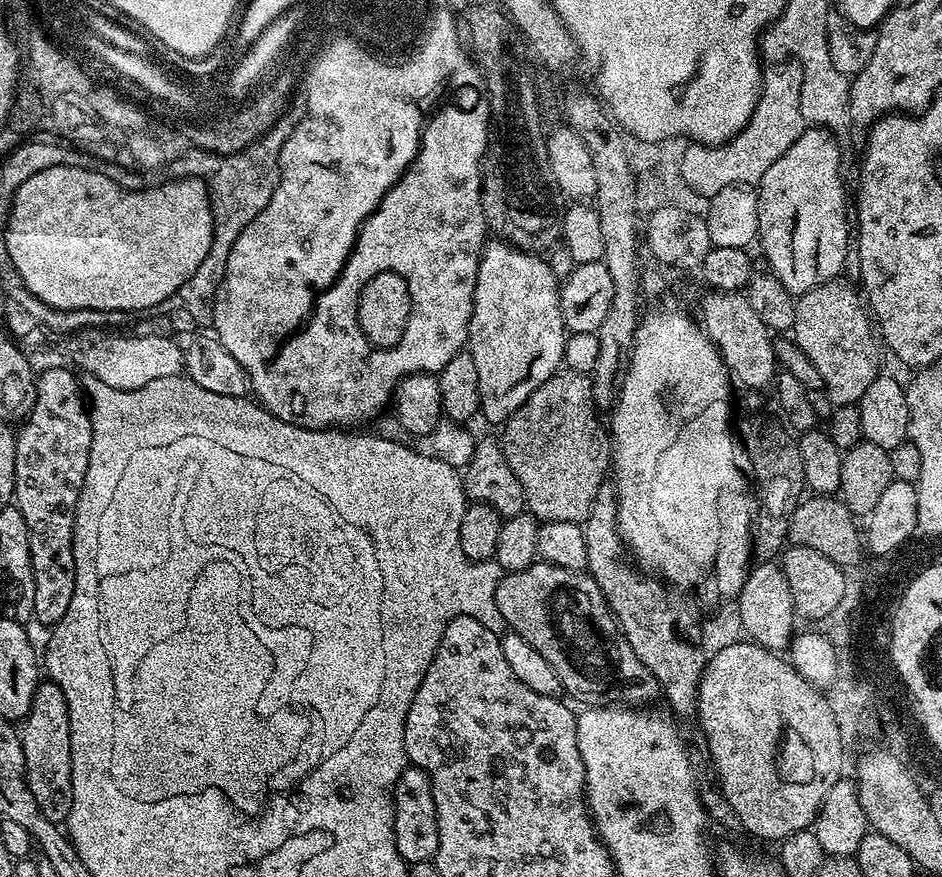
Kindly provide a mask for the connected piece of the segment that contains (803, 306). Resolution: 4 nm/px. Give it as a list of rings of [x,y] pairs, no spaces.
[[[837,278],[800,295],[795,301],[794,322],[790,331],[795,344],[804,351],[806,358],[810,358],[810,362],[814,362],[814,370],[822,374],[824,389],[833,406],[859,405],[870,382],[874,382],[874,378],[882,372],[881,345],[874,335],[874,324],[862,303],[861,293],[857,289],[856,293],[842,281]]]

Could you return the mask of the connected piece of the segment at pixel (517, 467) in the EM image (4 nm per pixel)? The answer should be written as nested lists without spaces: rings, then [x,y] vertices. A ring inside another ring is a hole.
[[[561,367],[508,420],[504,421],[502,431],[504,440],[502,447],[506,454],[506,462],[510,462],[510,470],[522,482],[524,502],[527,511],[536,517],[537,521],[549,524],[550,522],[574,522],[583,525],[590,514],[596,497],[605,487],[604,475],[609,475],[612,449],[614,447],[607,427],[600,425],[596,400],[592,397],[591,375],[575,372]]]

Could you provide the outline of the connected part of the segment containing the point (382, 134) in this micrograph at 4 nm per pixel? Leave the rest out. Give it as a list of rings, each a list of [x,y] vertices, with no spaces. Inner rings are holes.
[[[336,44],[336,47],[331,48],[331,51],[325,52],[324,56],[320,57],[320,62],[313,69],[312,79],[308,84],[308,99],[302,104],[308,110],[308,116],[302,117],[297,124],[295,121],[294,127],[289,131],[285,144],[280,150],[279,171],[284,175],[280,191],[276,193],[276,199],[272,204],[267,205],[266,210],[259,212],[238,234],[238,238],[228,255],[228,260],[224,263],[224,277],[219,287],[216,309],[212,312],[210,328],[216,339],[222,342],[222,346],[226,346],[226,350],[230,350],[230,354],[234,354],[235,360],[244,367],[244,374],[248,378],[255,399],[267,412],[274,414],[274,418],[282,418],[282,422],[290,422],[294,426],[302,426],[303,428],[344,430],[349,426],[364,426],[367,420],[374,419],[379,414],[380,407],[387,400],[389,403],[393,399],[396,386],[404,377],[413,376],[415,372],[439,374],[446,366],[446,362],[450,362],[450,358],[454,358],[460,352],[465,351],[468,343],[468,327],[474,310],[474,286],[476,285],[476,275],[480,265],[480,254],[486,247],[486,234],[464,236],[462,242],[466,242],[466,244],[460,244],[460,248],[454,248],[454,254],[448,258],[448,266],[442,264],[438,268],[438,272],[444,272],[444,274],[438,274],[438,278],[436,276],[420,276],[420,278],[410,280],[413,309],[410,311],[405,329],[402,330],[400,341],[392,348],[375,347],[372,364],[360,364],[360,360],[364,360],[364,344],[340,344],[340,340],[356,340],[356,336],[337,336],[334,332],[330,336],[332,337],[332,344],[336,344],[336,348],[328,348],[328,364],[324,364],[324,368],[320,368],[320,372],[316,372],[315,342],[312,344],[296,344],[296,340],[309,340],[317,336],[317,331],[314,329],[314,321],[317,319],[314,310],[317,296],[321,292],[327,291],[342,274],[343,267],[346,266],[347,259],[350,258],[351,251],[354,250],[356,240],[360,240],[362,218],[364,216],[374,216],[374,212],[384,206],[386,198],[400,186],[400,182],[408,176],[408,172],[410,174],[432,172],[430,174],[432,180],[438,178],[438,176],[448,176],[448,178],[454,178],[454,182],[460,182],[462,188],[480,188],[482,165],[490,139],[490,109],[486,97],[484,77],[475,59],[468,52],[462,56],[416,56],[416,60],[412,60],[412,64],[408,64],[408,68],[391,68],[384,67],[384,64],[369,59],[369,56],[365,56],[364,52],[360,52],[358,48],[343,46],[343,44]],[[288,332],[292,335],[292,344],[284,344],[284,336]],[[340,348],[344,348],[344,352],[348,352],[348,356],[352,356],[352,364],[348,364],[348,368],[336,368],[336,364],[346,363],[344,352],[340,352]],[[332,352],[336,352],[336,356],[340,356],[340,360],[336,360],[336,364],[332,364]]]

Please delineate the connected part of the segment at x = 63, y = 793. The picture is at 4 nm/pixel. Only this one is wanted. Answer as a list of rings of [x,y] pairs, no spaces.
[[[44,680],[36,688],[34,702],[21,723],[19,735],[25,758],[25,778],[34,800],[48,820],[65,823],[73,804],[69,708],[56,683]]]

